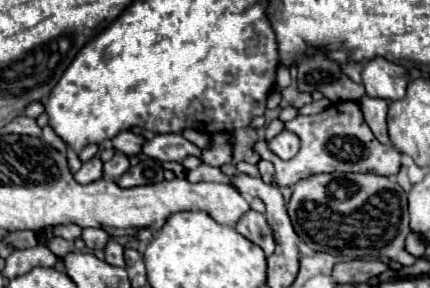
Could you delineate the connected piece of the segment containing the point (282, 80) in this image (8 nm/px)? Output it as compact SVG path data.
M279 65L276 70L276 89L281 90L288 87L291 84L290 71L283 65Z

